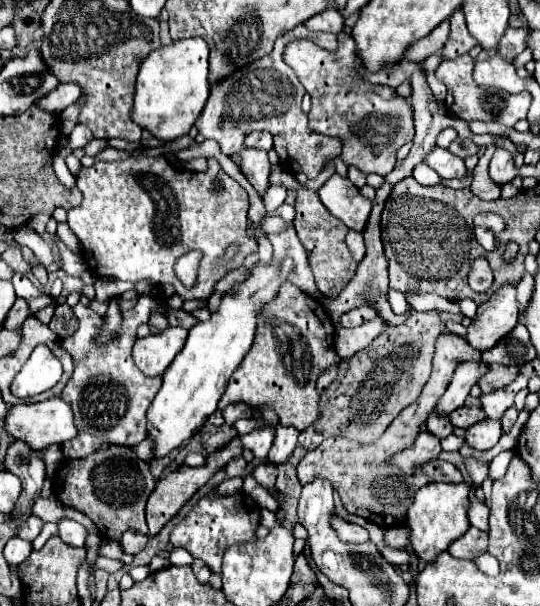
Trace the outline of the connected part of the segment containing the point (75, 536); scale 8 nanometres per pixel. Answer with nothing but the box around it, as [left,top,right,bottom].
[57,519,87,547]

